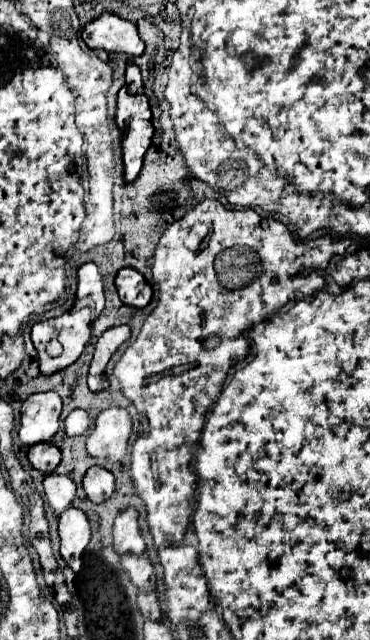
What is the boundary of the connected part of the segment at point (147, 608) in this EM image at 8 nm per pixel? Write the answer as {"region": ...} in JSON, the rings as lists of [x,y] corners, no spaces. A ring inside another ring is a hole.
{"region":[[[156,590],[140,592],[140,594],[138,594],[138,606],[140,606],[140,610],[142,610],[142,614],[144,614],[146,618],[154,618],[154,620],[160,620],[160,618],[162,618]]]}

